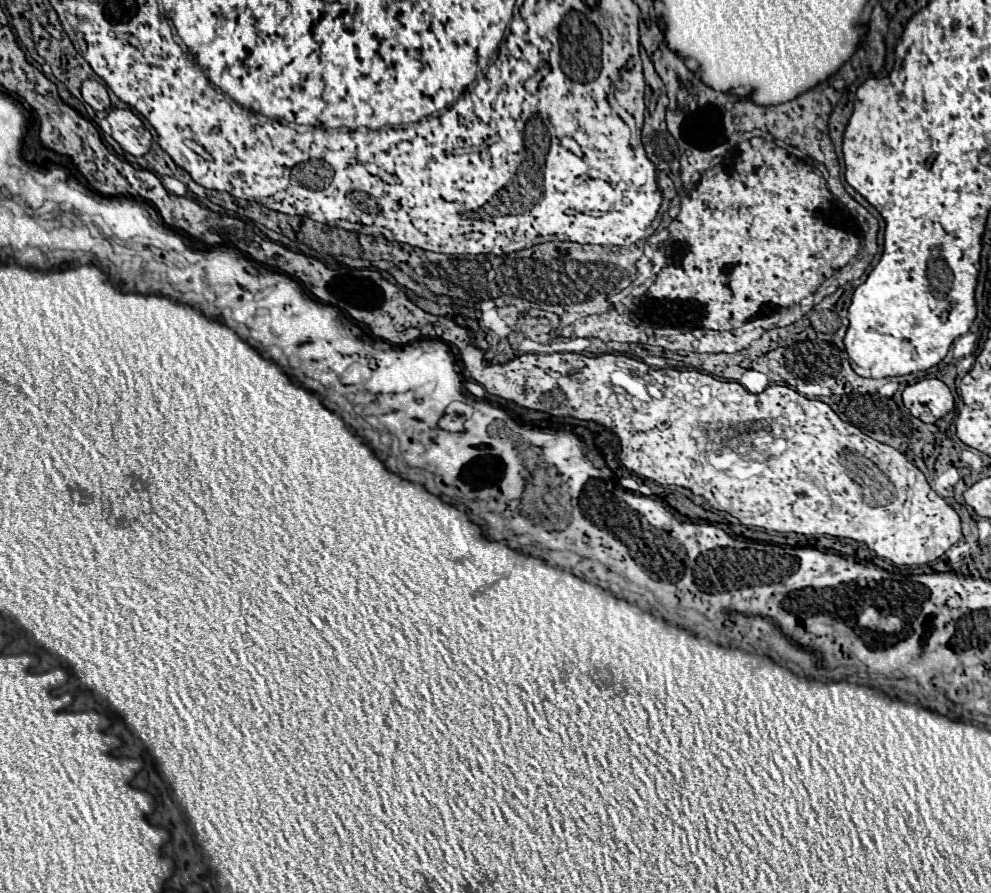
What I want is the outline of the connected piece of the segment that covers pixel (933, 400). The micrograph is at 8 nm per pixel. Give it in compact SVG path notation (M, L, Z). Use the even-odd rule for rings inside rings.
M921 378L903 390L903 404L923 422L937 422L953 408L953 394L937 378Z

